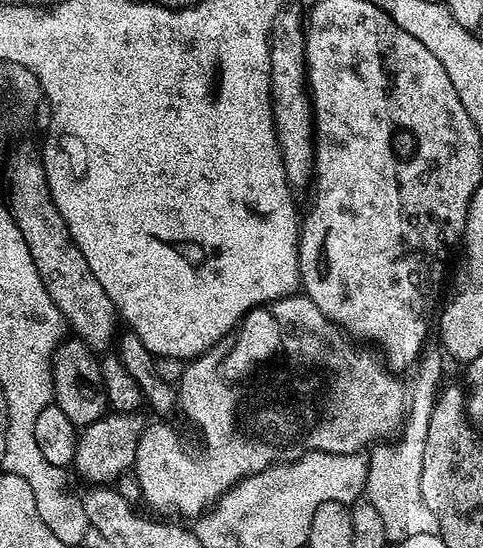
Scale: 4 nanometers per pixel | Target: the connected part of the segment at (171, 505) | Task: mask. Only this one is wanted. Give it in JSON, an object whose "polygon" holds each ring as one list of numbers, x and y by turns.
{"polygon":[[295,293,283,298,279,303,280,324,289,327,295,338,290,338,289,349,295,355,288,354,279,363,279,369,283,369,283,373,279,373,279,377,275,377,275,373,271,373,271,369,259,369,259,351,237,351,241,347,237,347,235,343,235,334,228,334,226,338,220,340,211,349,203,353,201,357,194,358,181,377,181,383,178,382,178,404,181,413,184,413,197,428,203,432,203,450,199,454,190,453,183,446,183,441,170,429,169,426,163,425,160,429,144,428,141,439,137,443,137,455,135,456,135,464,133,469,155,469,155,473,133,473,134,480,139,484,139,489,143,492,143,497,156,509,159,513,172,513,172,518,183,519,179,517,191,517,190,519,198,519,202,517,208,510,215,505,216,502,226,495,233,486,239,481,245,480,247,476,253,476,255,473,263,472,266,468,276,464,280,459,294,459,302,457,308,451,313,452,329,452,329,453,363,453,368,447,374,446,376,443,382,442,391,432,393,434,404,423,405,414,409,408,409,389,406,384,403,385,398,381,394,372,388,371,378,360,374,361,369,354,366,353,362,344,356,343,340,326,334,321,330,321,315,303,301,293]]}

